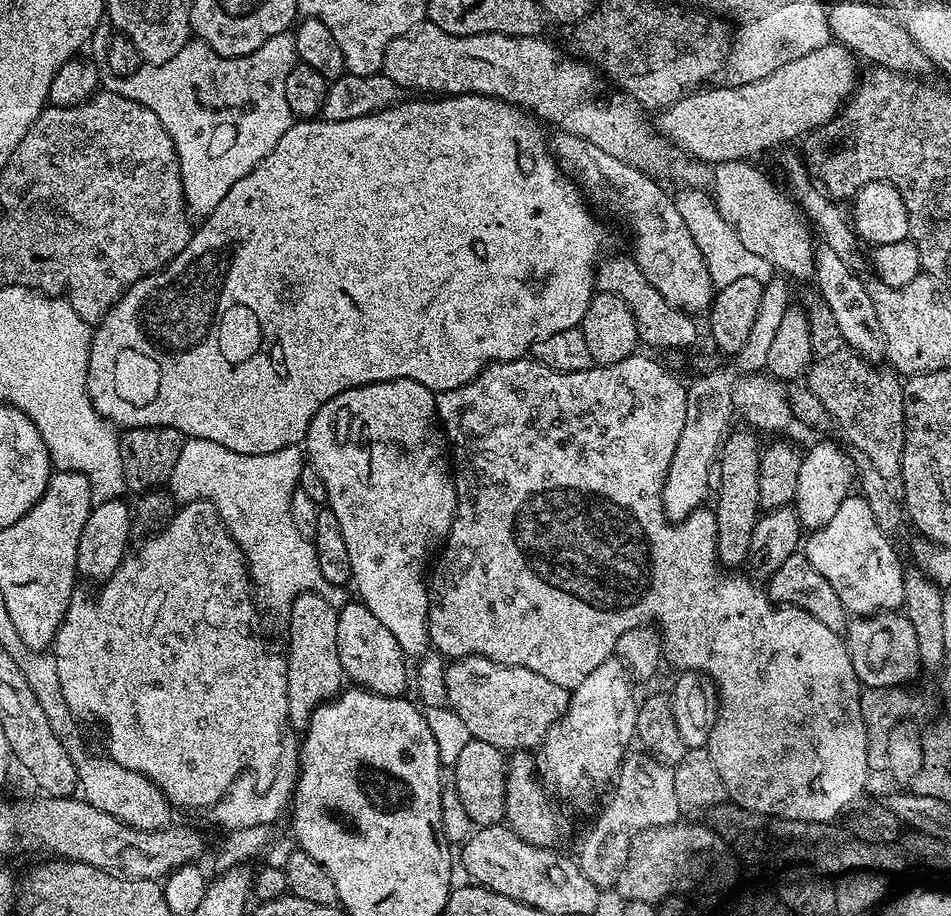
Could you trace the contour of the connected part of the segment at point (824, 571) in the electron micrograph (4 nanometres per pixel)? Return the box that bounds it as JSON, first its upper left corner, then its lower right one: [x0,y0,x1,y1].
[803,494,906,617]

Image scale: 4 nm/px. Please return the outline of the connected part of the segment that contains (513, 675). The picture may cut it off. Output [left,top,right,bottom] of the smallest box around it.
[445,656,569,750]

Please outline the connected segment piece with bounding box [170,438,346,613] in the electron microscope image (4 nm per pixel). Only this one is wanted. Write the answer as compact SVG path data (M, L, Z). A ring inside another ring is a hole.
M191 438L184 440L182 450L178 454L178 462L174 462L170 481L171 495L180 502L209 500L216 507L224 528L242 550L255 599L259 603L261 600L272 612L283 613L291 609L294 598L298 598L304 592L319 592L337 606L343 605L346 600L343 587L330 586L324 579L322 570L318 566L316 547L311 540L302 538L301 534L298 534L294 519L291 517L291 498L298 489L300 469L305 464L305 457L301 449L296 446L261 456L243 456L234 450L226 450L226 446L218 446L218 442Z

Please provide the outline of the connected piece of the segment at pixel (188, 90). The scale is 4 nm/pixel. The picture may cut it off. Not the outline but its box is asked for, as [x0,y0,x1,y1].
[102,32,297,218]

